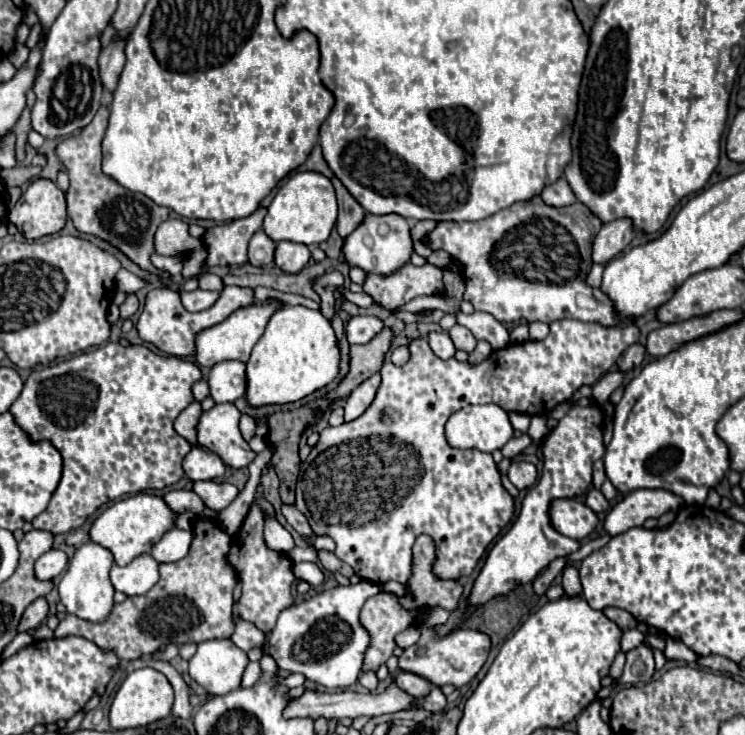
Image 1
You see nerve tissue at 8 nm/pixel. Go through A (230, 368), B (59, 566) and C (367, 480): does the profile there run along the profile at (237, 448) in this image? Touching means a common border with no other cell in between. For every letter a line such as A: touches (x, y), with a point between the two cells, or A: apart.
A: touches (225, 402)
B: apart
C: apart

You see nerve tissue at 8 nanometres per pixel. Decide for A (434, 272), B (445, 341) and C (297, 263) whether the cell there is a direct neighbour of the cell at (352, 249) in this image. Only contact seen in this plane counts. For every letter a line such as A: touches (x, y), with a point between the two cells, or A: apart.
A: touches (388, 275)
B: apart
C: apart

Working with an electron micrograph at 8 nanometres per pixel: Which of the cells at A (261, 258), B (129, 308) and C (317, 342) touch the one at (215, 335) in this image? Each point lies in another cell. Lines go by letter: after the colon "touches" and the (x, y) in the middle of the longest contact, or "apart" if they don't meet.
A: apart
B: apart
C: touches (262, 333)

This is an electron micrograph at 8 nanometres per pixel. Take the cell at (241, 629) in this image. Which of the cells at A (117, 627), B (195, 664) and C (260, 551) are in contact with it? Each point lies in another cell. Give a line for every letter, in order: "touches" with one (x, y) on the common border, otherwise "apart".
A: touches (234, 628)
B: touches (237, 646)
C: touches (252, 624)

